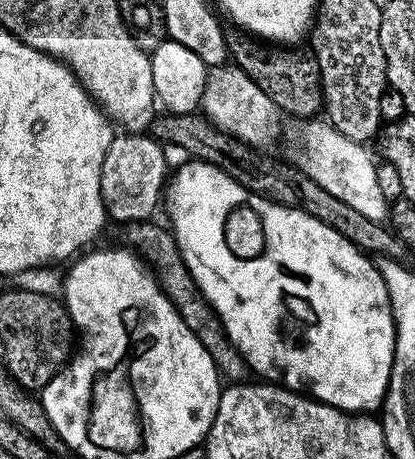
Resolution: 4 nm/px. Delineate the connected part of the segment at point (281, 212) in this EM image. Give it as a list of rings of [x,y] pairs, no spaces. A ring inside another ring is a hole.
[[[186,159],[175,173],[173,170],[164,189],[164,209],[165,205],[166,213],[170,216],[169,228],[180,247],[180,255],[184,255],[184,263],[188,263],[188,271],[192,271],[192,279],[196,279],[200,291],[218,313],[228,339],[232,339],[232,343],[238,348],[238,353],[246,360],[247,366],[253,372],[255,369],[262,376],[259,378],[263,382],[281,385],[284,389],[293,389],[295,393],[305,393],[314,400],[328,403],[332,407],[344,410],[345,413],[362,415],[381,406],[386,399],[386,388],[390,382],[396,331],[392,307],[388,299],[388,287],[384,287],[384,279],[377,264],[363,250],[357,249],[349,239],[340,235],[340,231],[328,227],[328,223],[320,223],[320,219],[304,211],[290,209],[286,205],[277,205],[266,197],[248,191],[243,185],[236,183],[232,175],[228,175],[223,169],[207,161]],[[246,240],[251,241],[251,257],[242,257],[242,252],[246,249]]]

